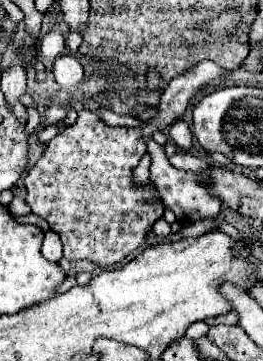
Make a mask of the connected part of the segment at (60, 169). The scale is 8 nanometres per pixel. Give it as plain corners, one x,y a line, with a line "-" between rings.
205,59
205,61
197,63
191,71
185,71
183,75
173,79
165,87
165,91
159,99
159,105
157,105
157,113
151,119
147,119
141,127
135,127
135,129
111,127
89,111
77,111
77,123
67,127
63,133
55,135
47,143
47,151
43,153
43,157
37,161
37,165
25,177
25,187
27,187
25,201
35,215
43,217
49,223
49,227
55,233
59,233
59,237
63,241
63,257
67,257
71,261
91,259
99,267
107,267
107,265
119,263
123,257
141,249
141,245
147,239
147,233
153,227
153,223
163,217
163,205
161,203
147,203
153,197
155,187
153,185
137,187
131,181
133,169
137,167
139,159
147,153
147,139
155,131
163,131
165,127
173,125
185,113
189,99
201,87
209,85
211,81
221,79
223,75
225,75
223,67

